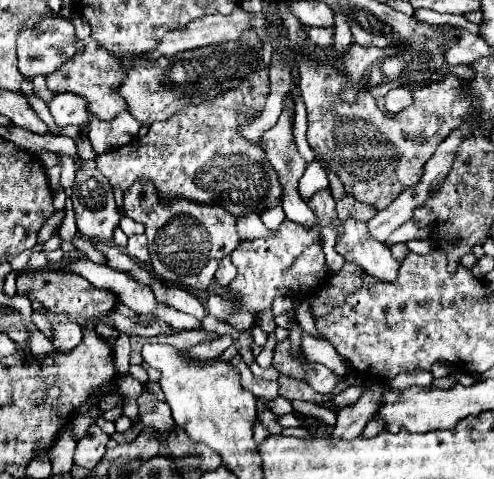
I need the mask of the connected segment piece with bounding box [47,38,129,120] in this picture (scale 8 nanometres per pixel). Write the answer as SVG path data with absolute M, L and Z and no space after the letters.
M93 38L79 42L79 50L71 62L65 62L59 70L47 76L47 86L51 92L73 92L89 102L89 112L101 120L113 120L121 112L127 112L127 102L119 96L119 86L125 80L129 68L121 66L121 58L113 58L107 50L101 50Z

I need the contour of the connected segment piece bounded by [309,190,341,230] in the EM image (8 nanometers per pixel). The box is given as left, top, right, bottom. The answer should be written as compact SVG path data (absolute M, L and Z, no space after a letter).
M319 190L309 199L309 206L313 208L313 211L321 220L321 228L325 224L333 222L337 226L337 230L341 230L341 222L337 218L335 205L329 190Z

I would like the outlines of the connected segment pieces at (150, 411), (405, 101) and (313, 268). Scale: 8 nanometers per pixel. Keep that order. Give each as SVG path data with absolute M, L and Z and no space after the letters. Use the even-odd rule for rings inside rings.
M143 384L143 392L137 398L140 420L137 424L127 430L127 432L115 432L111 438L118 443L132 441L139 432L145 428L151 428L159 432L167 432L173 430L175 422L171 418L171 409L167 402L159 402L157 398L149 398L155 396L153 392L149 392L147 384ZM147 402L147 404L145 404ZM153 402L153 404L149 404Z
M399 86L385 94L385 110L391 114L397 114L399 110L411 106L411 102L413 102L413 92L405 86Z
M285 220L279 226L277 236L241 242L231 252L231 262L237 268L237 276L231 282L229 290L239 300L237 310L249 310L251 314L259 314L271 308L275 296L285 296L291 292L307 292L327 278L327 266L321 250L319 232L303 228L291 220Z

